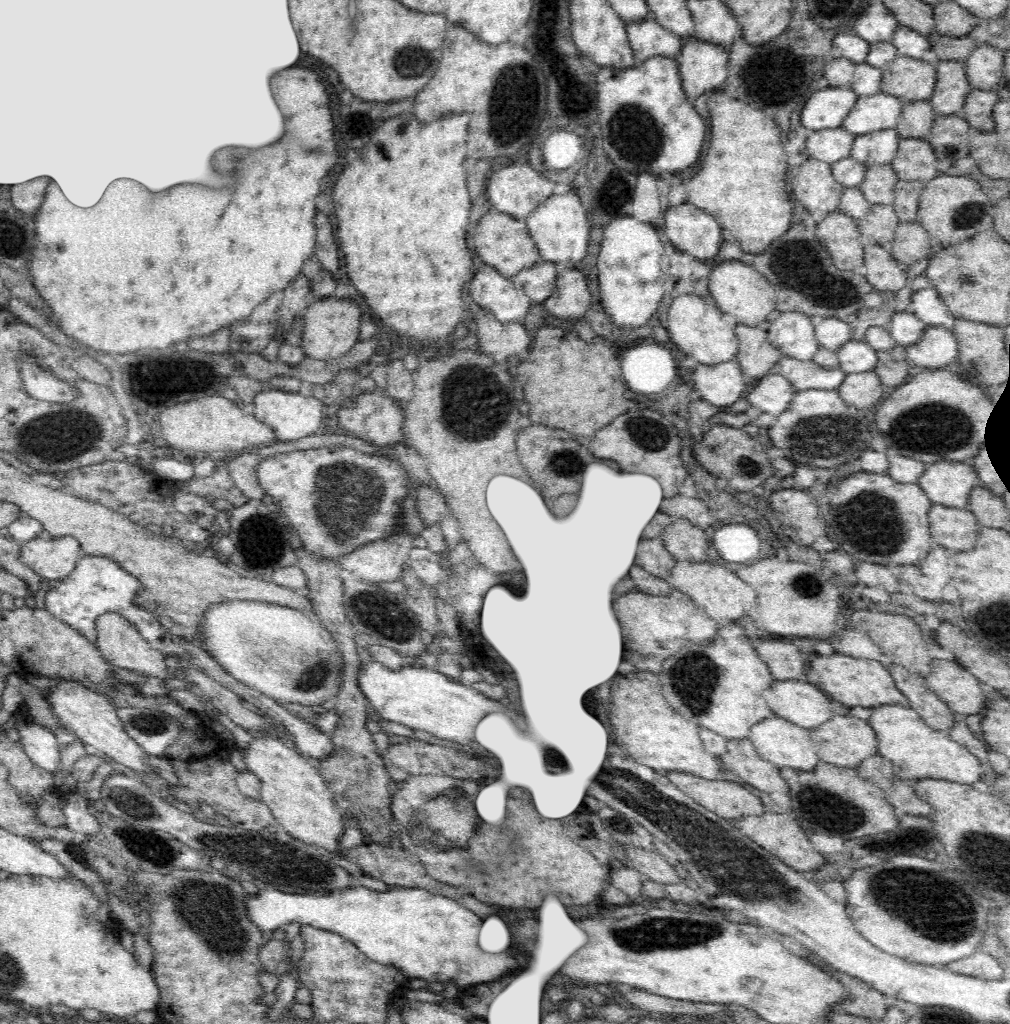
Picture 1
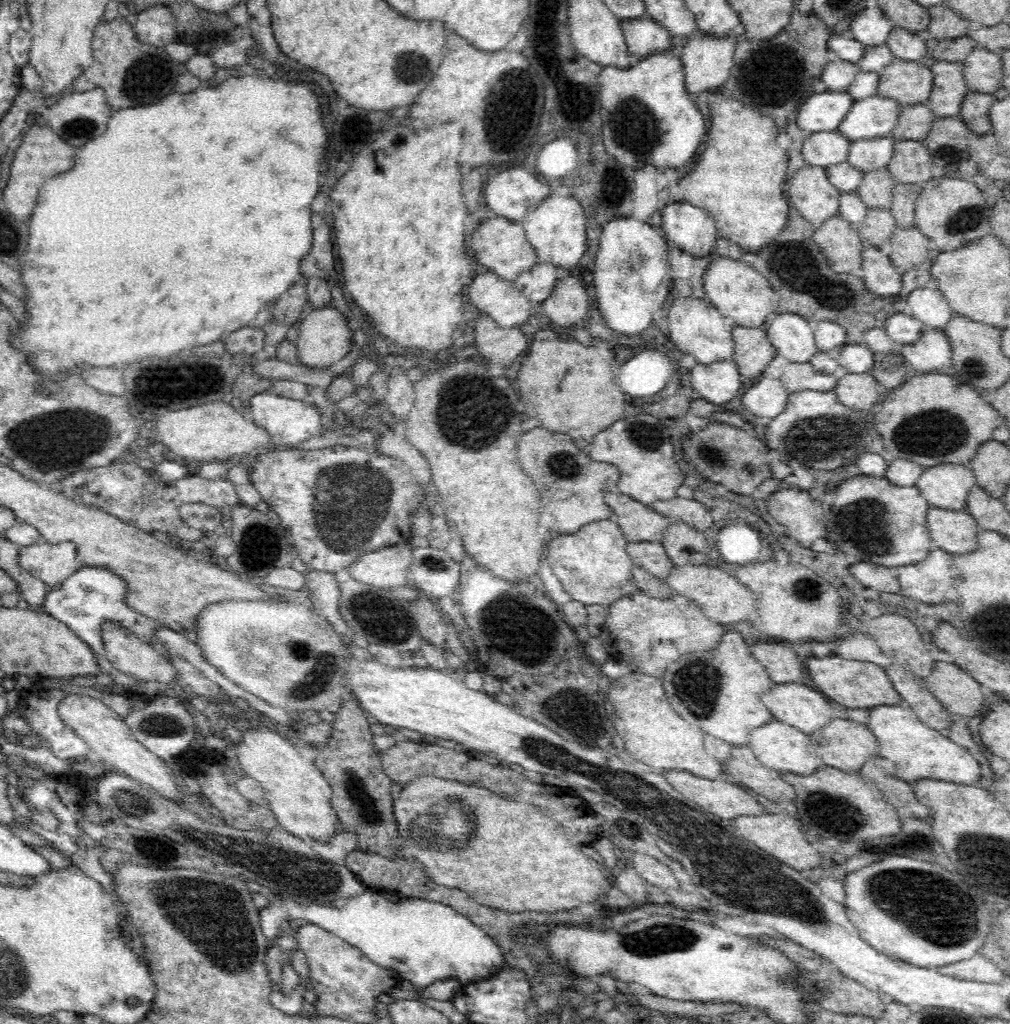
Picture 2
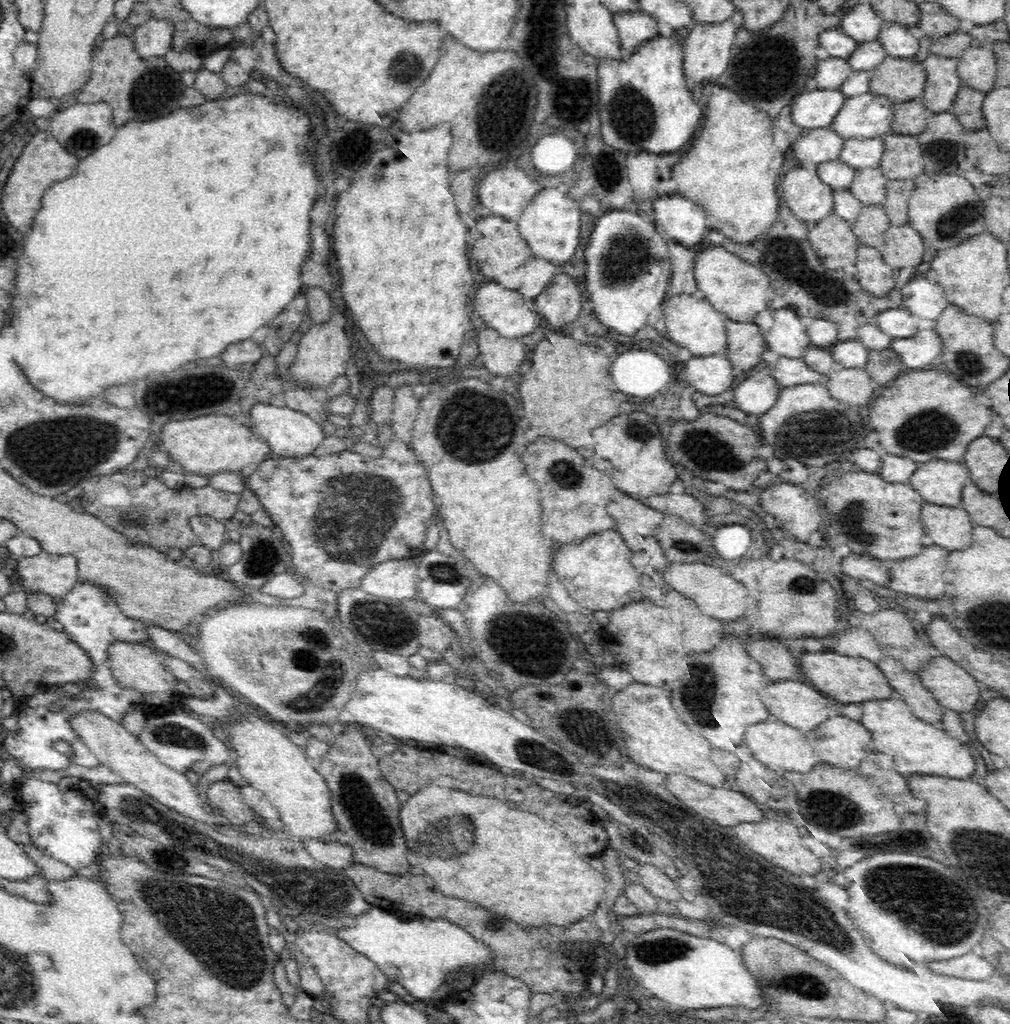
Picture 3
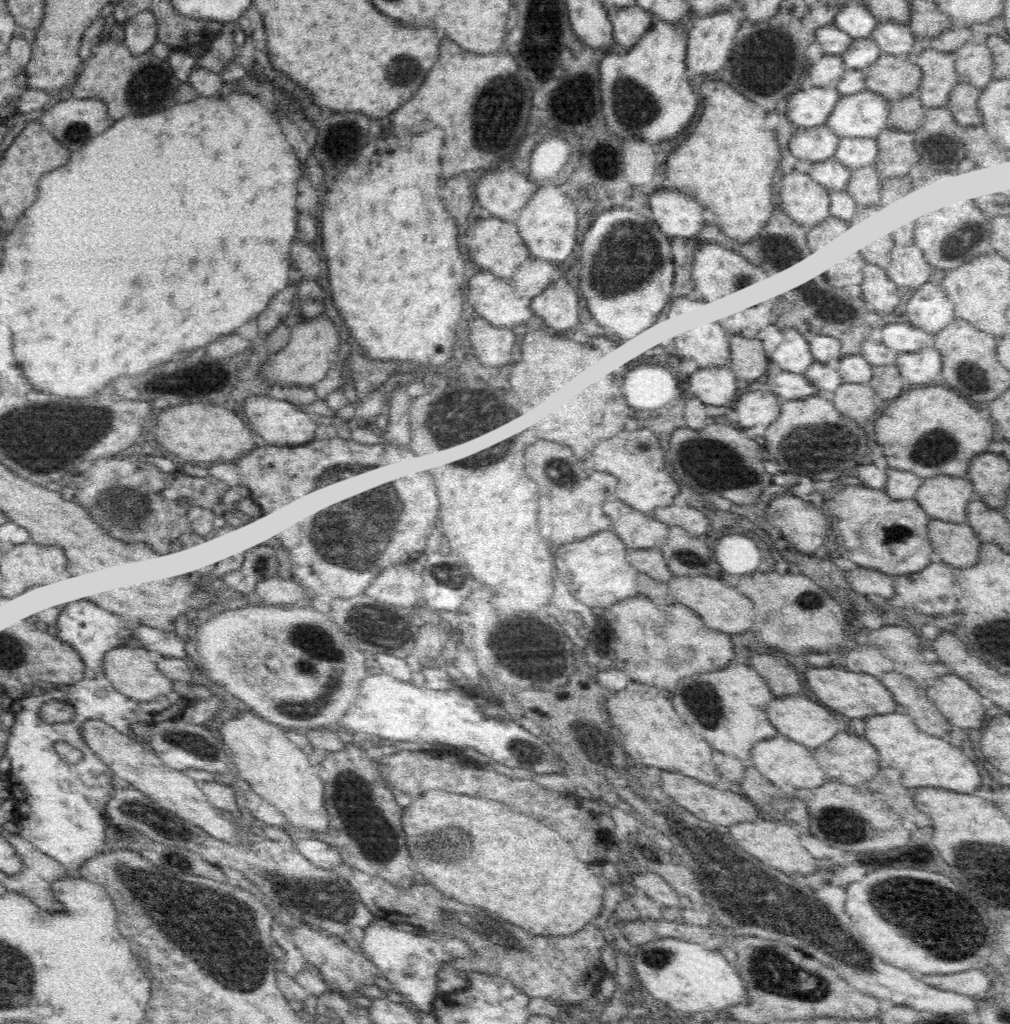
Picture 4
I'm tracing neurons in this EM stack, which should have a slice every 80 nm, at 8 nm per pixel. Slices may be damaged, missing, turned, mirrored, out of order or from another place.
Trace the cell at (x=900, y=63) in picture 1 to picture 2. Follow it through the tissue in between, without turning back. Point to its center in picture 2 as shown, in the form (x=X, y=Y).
(x=907, y=82)

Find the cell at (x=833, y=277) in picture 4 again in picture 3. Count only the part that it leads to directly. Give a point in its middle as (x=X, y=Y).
(x=832, y=238)

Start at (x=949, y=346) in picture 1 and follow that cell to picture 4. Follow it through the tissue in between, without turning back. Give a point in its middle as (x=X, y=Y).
(x=924, y=366)

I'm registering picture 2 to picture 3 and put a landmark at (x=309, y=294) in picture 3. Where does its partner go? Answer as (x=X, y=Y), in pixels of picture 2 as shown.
(x=305, y=287)

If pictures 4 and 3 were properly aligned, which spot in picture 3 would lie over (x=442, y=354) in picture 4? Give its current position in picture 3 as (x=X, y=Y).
(x=449, y=367)

